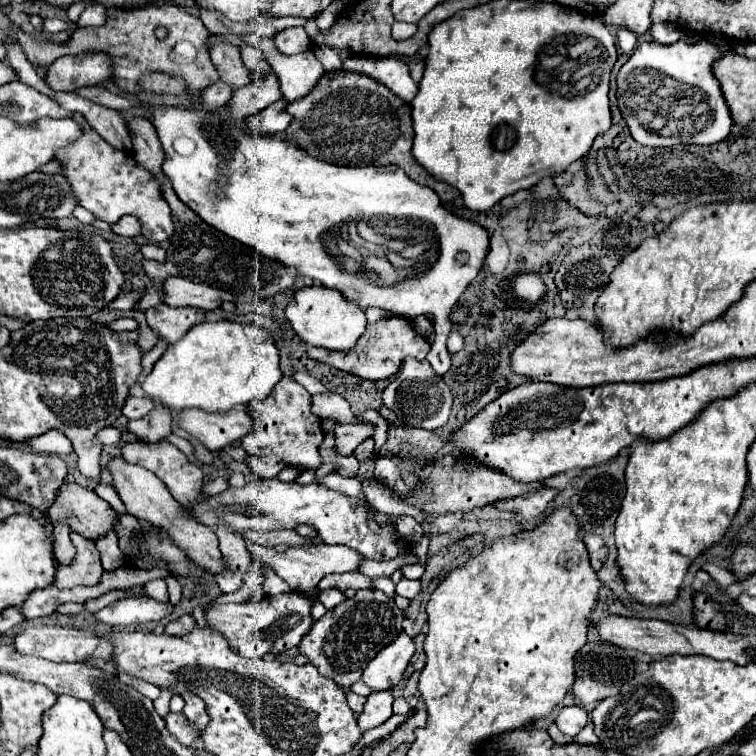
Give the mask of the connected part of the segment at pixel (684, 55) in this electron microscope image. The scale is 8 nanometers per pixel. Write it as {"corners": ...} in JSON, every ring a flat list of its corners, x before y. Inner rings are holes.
{"corners":[[708,41,698,43,638,43,630,59,620,67,616,75,618,83,618,109,630,129,630,135,640,143,648,147,668,147,668,145,712,145,722,139,726,139,732,131,734,121,730,119,730,111,726,107,726,101,722,99,722,91,718,87,718,81,714,75,710,75,710,63,718,59,718,55,724,55,726,51,734,51,734,47,714,47]]}

